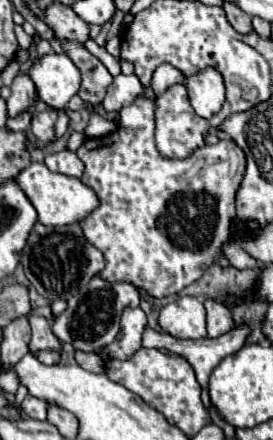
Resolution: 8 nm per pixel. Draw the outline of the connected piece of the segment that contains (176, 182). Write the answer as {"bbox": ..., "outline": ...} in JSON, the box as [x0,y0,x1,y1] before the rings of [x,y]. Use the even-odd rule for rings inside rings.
{"bbox":[77,96,247,298],"outline":[[[139,96],[139,98],[137,98],[137,100],[135,100],[135,102],[133,102],[133,104],[129,104],[129,106],[127,106],[127,108],[121,108],[121,110],[119,110],[119,126],[117,126],[117,130],[115,130],[115,132],[111,132],[111,134],[109,134],[109,136],[103,136],[103,138],[87,138],[87,140],[85,140],[85,142],[83,142],[83,146],[81,146],[81,148],[79,148],[79,150],[77,150],[77,156],[79,156],[79,158],[81,158],[81,160],[83,160],[83,164],[85,164],[85,172],[83,172],[83,178],[81,178],[81,180],[83,180],[83,182],[85,182],[85,184],[87,184],[87,186],[91,186],[91,188],[93,188],[93,190],[95,190],[95,194],[97,194],[97,196],[99,196],[99,200],[101,200],[101,206],[99,206],[99,208],[97,208],[97,210],[95,210],[95,212],[93,212],[93,214],[89,214],[89,216],[87,216],[87,218],[85,218],[85,220],[83,220],[83,222],[79,222],[79,226],[81,226],[81,228],[83,228],[83,234],[85,234],[85,238],[87,238],[87,240],[89,240],[89,242],[91,242],[91,244],[95,244],[95,246],[97,246],[97,248],[99,248],[99,250],[101,250],[101,252],[103,252],[103,254],[105,254],[105,260],[107,260],[107,266],[105,266],[105,270],[103,270],[103,272],[101,272],[101,274],[99,274],[99,276],[101,276],[101,278],[105,278],[105,280],[107,280],[107,282],[131,282],[131,284],[135,284],[135,286],[137,286],[137,288],[141,288],[141,290],[145,290],[145,292],[149,292],[149,294],[151,294],[151,296],[155,296],[155,298],[163,298],[163,296],[169,296],[169,294],[177,294],[177,292],[181,292],[181,290],[183,290],[183,288],[185,288],[185,286],[189,286],[189,284],[193,284],[193,282],[195,282],[195,280],[197,280],[197,278],[199,278],[199,276],[201,276],[201,274],[203,274],[203,270],[205,270],[205,268],[209,268],[209,266],[211,266],[211,264],[213,264],[213,262],[215,262],[215,258],[217,258],[217,256],[219,256],[219,252],[221,252],[221,244],[223,244],[223,242],[227,242],[227,240],[229,240],[229,238],[231,238],[231,230],[229,230],[229,220],[233,220],[233,218],[235,218],[235,192],[237,192],[237,190],[239,190],[239,184],[241,184],[241,180],[243,180],[243,172],[245,172],[245,164],[247,164],[247,160],[245,160],[245,154],[243,154],[243,150],[241,150],[241,148],[239,148],[239,146],[237,146],[237,144],[235,144],[235,142],[233,142],[233,140],[219,140],[219,142],[217,142],[217,144],[213,144],[213,146],[203,146],[203,148],[197,148],[197,150],[195,150],[195,152],[193,152],[193,156],[189,156],[189,158],[185,158],[185,160],[175,160],[175,158],[163,158],[163,156],[161,156],[161,154],[159,154],[159,150],[157,150],[157,146],[155,146],[155,98],[153,98],[153,100],[151,100],[151,98],[145,98],[145,96]],[[175,198],[177,198],[177,210],[175,210],[175,214],[171,214],[171,218],[175,218],[175,220],[169,220],[169,222],[167,222],[167,220],[163,220],[163,218],[165,218],[165,216],[161,216],[161,215],[163,215],[163,214],[164,214],[164,213],[165,213],[165,210],[166,210],[166,209],[167,209],[167,214],[169,214],[169,204],[171,204],[171,202],[173,202],[173,200],[175,200]],[[173,224],[175,224],[175,228],[177,228],[177,234],[173,234],[173,230],[171,230],[171,228],[173,228]]]}

